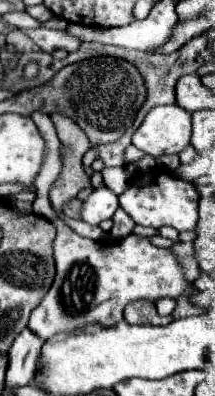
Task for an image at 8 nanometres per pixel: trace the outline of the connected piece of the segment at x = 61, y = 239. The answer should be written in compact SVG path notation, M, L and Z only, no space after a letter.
M62 219L52 221L56 227L56 239L54 239L54 261L56 261L56 277L52 287L48 289L42 303L32 311L28 327L42 339L50 339L56 333L72 331L90 323L100 323L104 327L112 327L118 321L124 319L122 311L130 301L136 299L148 299L156 301L158 297L180 297L188 289L188 281L182 275L182 269L176 261L176 257L170 253L170 249L160 249L150 243L148 237L128 235L124 239L112 239L112 245L102 245L106 241L92 241L86 237L80 237L74 233Z

